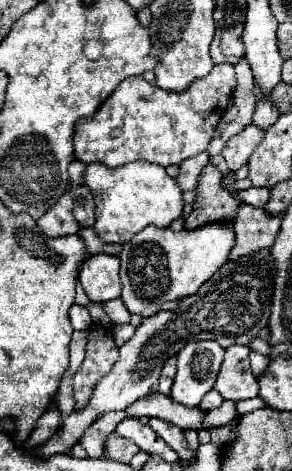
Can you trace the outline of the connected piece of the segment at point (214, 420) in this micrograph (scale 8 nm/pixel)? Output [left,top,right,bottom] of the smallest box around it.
[203,400,236,428]

